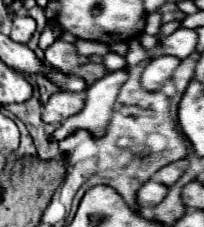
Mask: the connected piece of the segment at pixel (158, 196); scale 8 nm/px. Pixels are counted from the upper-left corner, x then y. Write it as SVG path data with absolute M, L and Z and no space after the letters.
M148 180L148 182L136 192L136 202L138 202L140 206L150 206L150 208L154 208L154 206L158 206L158 204L164 200L166 192L168 192L168 188L166 188L164 184L154 182L154 180Z

